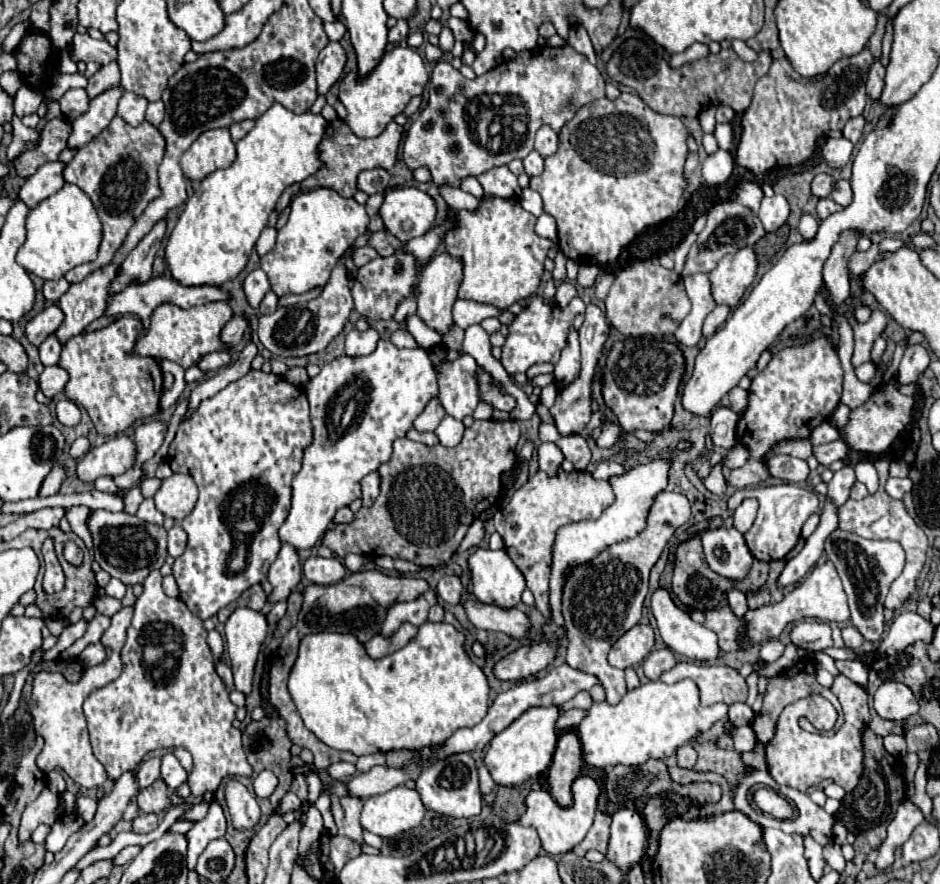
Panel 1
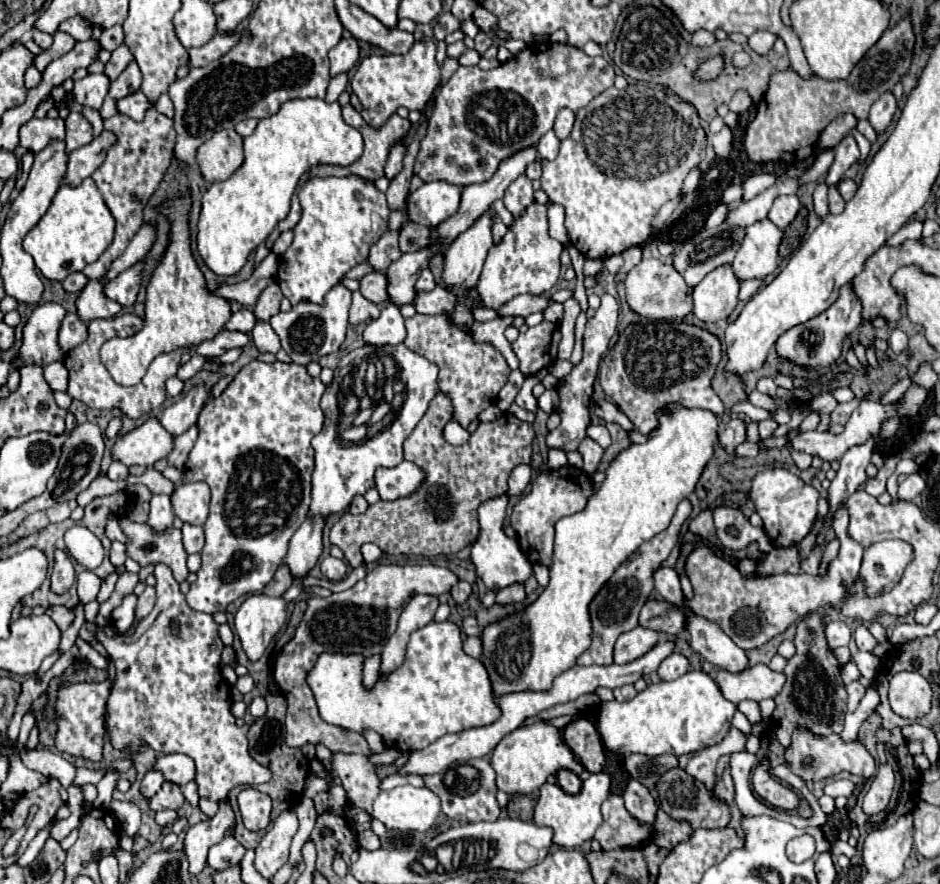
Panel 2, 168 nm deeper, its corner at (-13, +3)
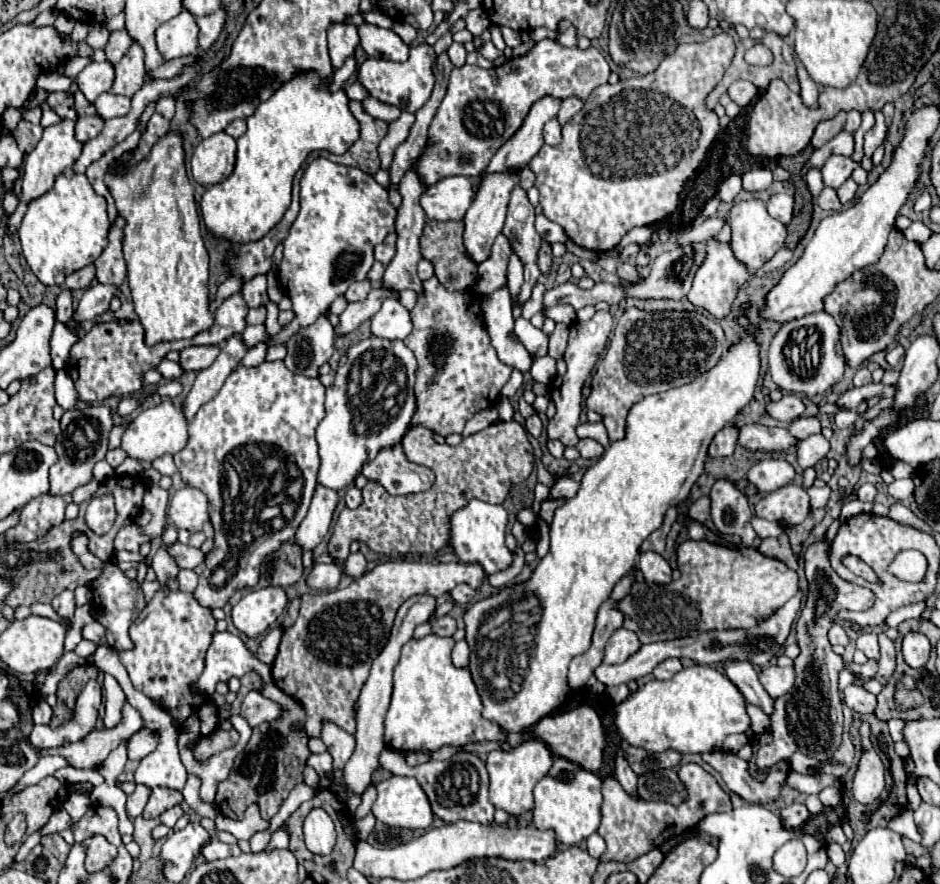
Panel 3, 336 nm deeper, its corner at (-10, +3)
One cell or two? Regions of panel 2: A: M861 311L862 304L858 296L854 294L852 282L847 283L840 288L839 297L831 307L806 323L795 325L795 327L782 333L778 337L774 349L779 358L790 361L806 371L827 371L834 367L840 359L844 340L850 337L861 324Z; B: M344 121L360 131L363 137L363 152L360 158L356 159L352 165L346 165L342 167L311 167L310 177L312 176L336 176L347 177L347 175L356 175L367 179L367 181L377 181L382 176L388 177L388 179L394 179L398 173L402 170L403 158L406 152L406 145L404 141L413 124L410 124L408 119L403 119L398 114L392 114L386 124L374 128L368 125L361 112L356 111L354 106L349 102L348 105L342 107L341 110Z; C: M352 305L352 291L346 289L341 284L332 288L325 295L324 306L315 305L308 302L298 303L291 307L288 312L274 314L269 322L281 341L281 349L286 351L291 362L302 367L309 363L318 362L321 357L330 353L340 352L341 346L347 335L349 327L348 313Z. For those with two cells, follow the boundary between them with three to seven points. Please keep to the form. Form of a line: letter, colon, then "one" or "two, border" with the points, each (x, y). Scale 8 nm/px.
A: one
B: two, border (403, 142), (398, 141), (388, 149), (383, 169), (385, 175)
C: one

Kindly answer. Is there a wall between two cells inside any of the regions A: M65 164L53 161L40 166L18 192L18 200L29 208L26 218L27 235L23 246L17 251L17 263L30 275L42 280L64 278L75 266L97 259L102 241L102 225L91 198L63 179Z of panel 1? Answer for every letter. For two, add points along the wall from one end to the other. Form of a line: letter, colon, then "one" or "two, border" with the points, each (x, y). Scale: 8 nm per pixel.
A: two, border (65, 182), (57, 191), (45, 197), (29, 211)

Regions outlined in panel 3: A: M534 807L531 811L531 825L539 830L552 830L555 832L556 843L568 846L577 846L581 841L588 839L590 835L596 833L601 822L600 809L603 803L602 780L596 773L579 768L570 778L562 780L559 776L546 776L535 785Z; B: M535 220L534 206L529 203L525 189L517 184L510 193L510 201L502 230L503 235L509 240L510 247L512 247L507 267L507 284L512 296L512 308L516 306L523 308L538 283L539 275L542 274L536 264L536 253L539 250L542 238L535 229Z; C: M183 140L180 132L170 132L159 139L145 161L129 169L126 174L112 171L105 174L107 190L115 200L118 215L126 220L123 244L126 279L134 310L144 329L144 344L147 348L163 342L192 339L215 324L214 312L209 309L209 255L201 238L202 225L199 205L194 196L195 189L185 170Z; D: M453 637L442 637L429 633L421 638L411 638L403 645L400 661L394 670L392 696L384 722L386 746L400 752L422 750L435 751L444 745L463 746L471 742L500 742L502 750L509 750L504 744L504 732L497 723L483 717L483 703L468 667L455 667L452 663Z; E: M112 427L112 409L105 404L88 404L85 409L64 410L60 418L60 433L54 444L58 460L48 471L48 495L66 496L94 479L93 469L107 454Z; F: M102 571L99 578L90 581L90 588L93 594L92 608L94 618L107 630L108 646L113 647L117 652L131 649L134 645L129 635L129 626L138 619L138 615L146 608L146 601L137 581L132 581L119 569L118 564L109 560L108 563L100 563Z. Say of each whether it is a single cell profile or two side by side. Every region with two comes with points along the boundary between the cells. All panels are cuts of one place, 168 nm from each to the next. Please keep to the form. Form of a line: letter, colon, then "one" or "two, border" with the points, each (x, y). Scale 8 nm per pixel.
A: one
B: two, border (512, 250), (521, 261), (523, 267), (523, 281), (518, 293), (512, 297)
C: one
D: one
E: one
F: one

